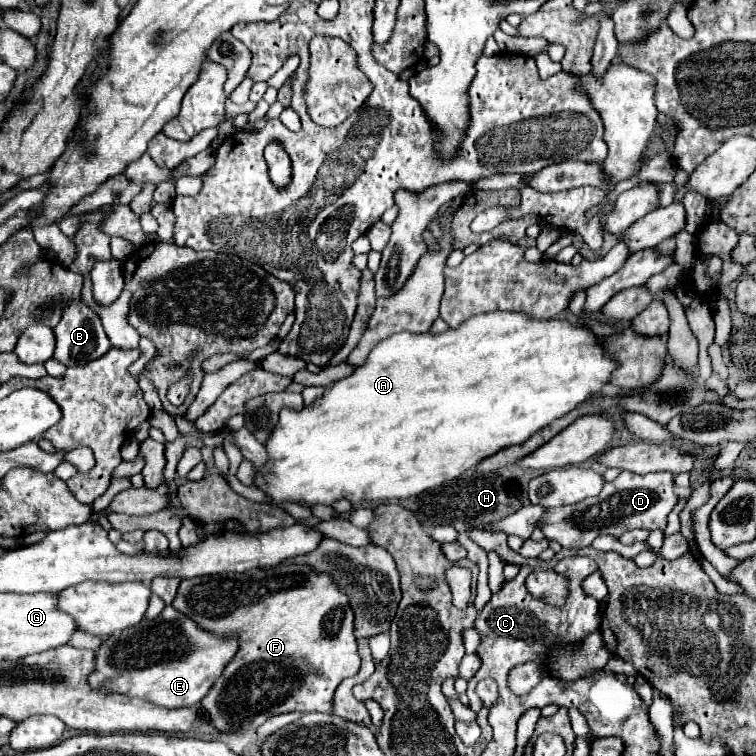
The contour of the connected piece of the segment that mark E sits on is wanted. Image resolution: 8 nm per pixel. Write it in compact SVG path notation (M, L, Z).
M165 606L155 620L143 620L103 640L95 654L95 668L89 674L89 684L101 692L141 698L169 710L193 708L201 702L205 692L209 692L213 680L221 676L233 652L237 652L233 640L209 636L209 632L197 628L185 614L177 612L173 606Z

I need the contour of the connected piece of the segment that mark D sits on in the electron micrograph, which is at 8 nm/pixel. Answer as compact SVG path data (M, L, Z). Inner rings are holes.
M621 472L613 482L607 482L603 486L599 496L585 498L565 508L549 508L545 524L539 526L547 538L557 540L563 548L591 546L591 542L601 534L611 534L619 538L623 532L633 528L665 530L667 514L677 504L677 494L673 486L675 484L671 472L653 472L645 476L633 472Z

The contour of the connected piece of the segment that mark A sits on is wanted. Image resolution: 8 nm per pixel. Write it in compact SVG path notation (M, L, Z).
M489 312L489 316L475 316L473 320L461 324L461 328L457 330L449 328L447 332L441 334L399 332L389 340L377 344L377 348L371 350L363 366L359 366L351 376L337 380L331 388L325 388L323 396L317 398L311 406L303 406L301 410L283 408L279 412L279 422L265 442L269 464L265 464L265 468L255 472L255 486L265 492L271 504L277 506L291 502L301 506L315 506L315 504L331 506L341 498L347 498L349 502L357 504L391 498L409 498L437 484L443 484L445 480L457 478L461 472L469 470L483 458L491 456L493 452L499 452L503 446L525 442L529 436L533 436L533 432L545 428L553 420L571 412L581 400L585 400L585 396L599 392L601 386L609 382L613 368L615 364L605 356L601 344L593 344L593 334L587 328L569 324L567 320L525 320L525 316L517 316L515 312Z

